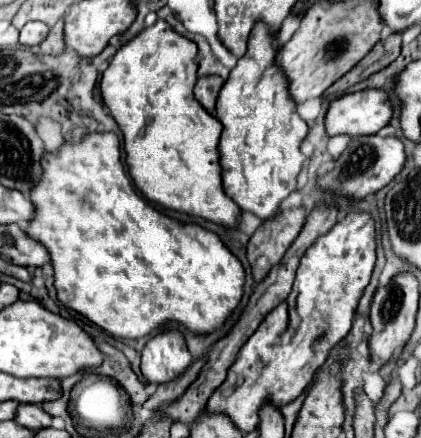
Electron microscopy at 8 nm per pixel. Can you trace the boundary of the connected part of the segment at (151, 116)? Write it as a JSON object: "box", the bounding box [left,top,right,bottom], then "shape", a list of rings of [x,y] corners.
{"box":[100,20,242,228],"shape":[[[156,20],[114,54],[110,66],[102,74],[100,92],[104,104],[110,108],[124,134],[130,176],[150,202],[188,216],[204,218],[226,228],[238,228],[242,210],[232,200],[228,200],[228,196],[224,196],[220,180],[218,140],[222,134],[222,124],[218,118],[206,112],[200,102],[196,102],[192,92],[198,80],[198,66],[194,64],[196,52],[198,46],[192,40],[178,34],[174,28],[170,28],[168,22]]]}

